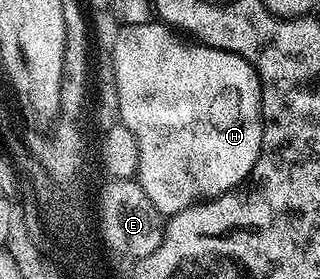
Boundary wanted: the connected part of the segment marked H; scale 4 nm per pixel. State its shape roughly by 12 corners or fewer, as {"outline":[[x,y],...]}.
{"outline":[[156,20],[113,44],[119,121],[161,216],[237,189],[260,78]]}

